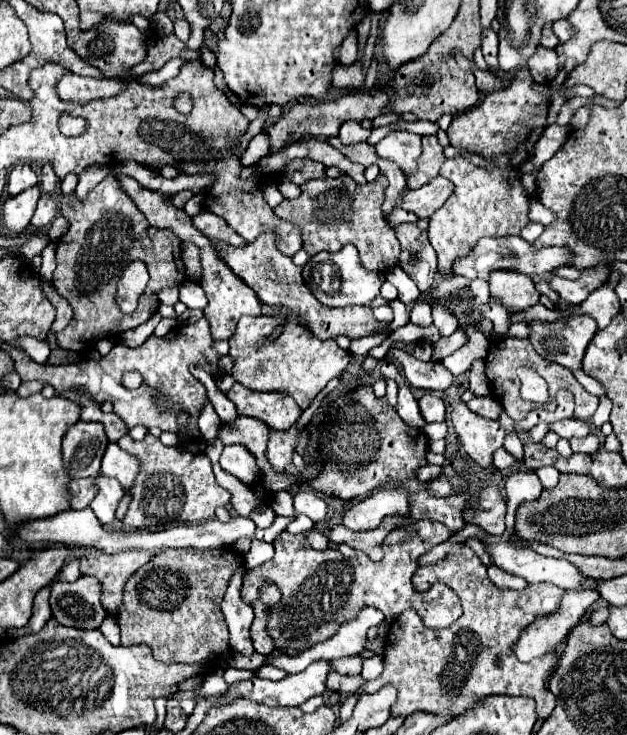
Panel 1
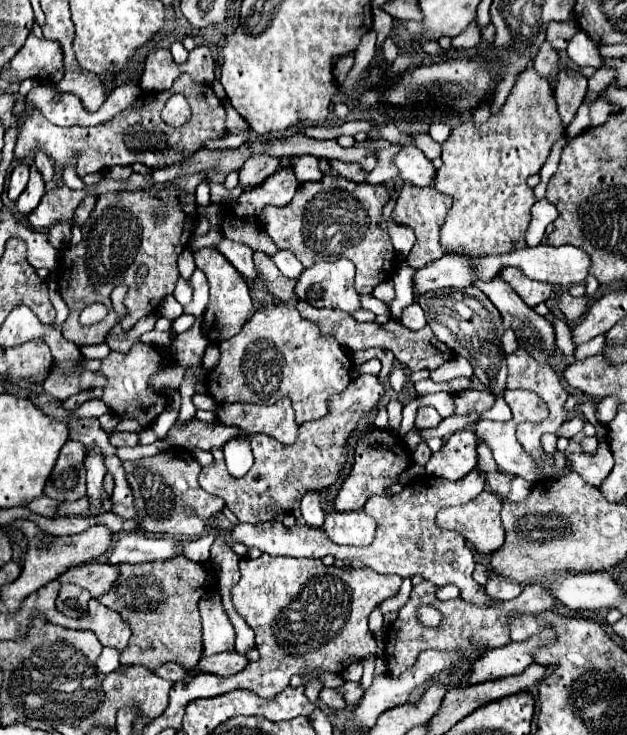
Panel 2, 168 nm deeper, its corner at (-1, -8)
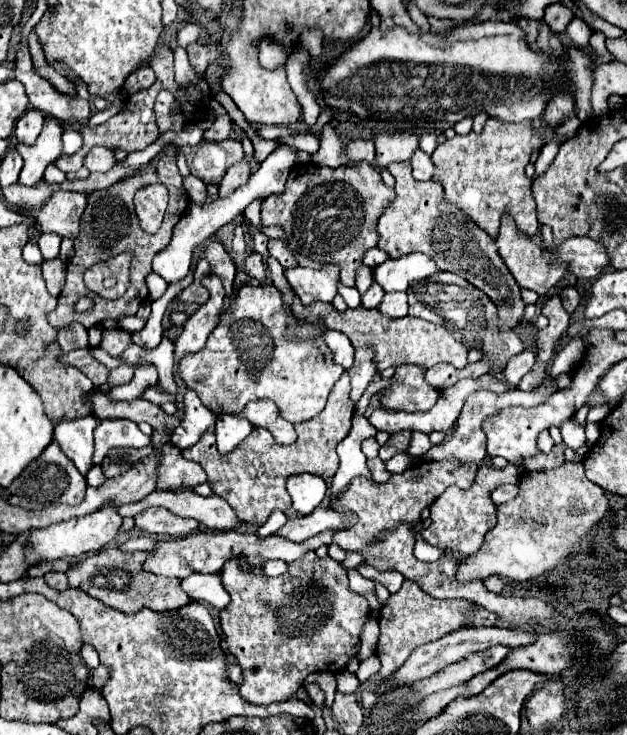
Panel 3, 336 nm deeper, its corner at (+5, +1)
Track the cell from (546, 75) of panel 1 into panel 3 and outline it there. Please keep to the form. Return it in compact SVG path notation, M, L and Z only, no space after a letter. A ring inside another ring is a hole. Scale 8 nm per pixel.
M518 20L518 26L526 32L526 42L536 42L540 34L540 22L536 20Z

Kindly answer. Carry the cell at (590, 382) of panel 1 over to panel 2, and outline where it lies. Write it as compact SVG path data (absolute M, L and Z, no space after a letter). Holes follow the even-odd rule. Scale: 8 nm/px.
M556 319L554 321L554 331L556 331L556 345L558 349L564 353L564 361L566 365L574 363L574 343L572 343L572 333L570 327L566 325L564 319Z

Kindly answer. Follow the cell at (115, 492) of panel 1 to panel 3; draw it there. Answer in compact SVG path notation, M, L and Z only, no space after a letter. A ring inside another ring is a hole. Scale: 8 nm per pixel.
M86 416L84 420L62 420L54 426L54 442L60 444L62 452L76 464L82 476L94 466L94 428L98 422L96 416Z

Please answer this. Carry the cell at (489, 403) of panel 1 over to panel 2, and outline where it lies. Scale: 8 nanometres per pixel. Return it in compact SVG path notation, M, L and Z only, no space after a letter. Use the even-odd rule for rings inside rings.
M474 413L470 417L466 417L466 415L462 415L462 417L446 417L438 427L426 429L426 431L418 431L418 435L424 441L428 441L430 437L436 437L436 435L442 439L442 437L448 437L448 435L460 431L460 429L466 429L470 423L476 423L476 421L478 421L478 413Z

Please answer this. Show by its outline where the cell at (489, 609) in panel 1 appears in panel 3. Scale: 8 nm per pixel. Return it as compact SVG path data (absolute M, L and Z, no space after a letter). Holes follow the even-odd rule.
M404 580L396 594L390 594L386 606L380 610L380 640L376 654L382 662L380 676L386 678L406 662L406 654L412 652L412 644L426 644L444 634L458 630L460 626L496 626L496 614L468 600L438 600L426 594L414 580Z

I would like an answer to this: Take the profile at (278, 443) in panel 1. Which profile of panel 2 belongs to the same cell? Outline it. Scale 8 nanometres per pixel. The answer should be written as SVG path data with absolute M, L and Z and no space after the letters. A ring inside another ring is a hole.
M360 375L350 381L344 393L330 399L330 411L326 417L300 425L298 441L294 445L286 447L266 435L252 437L254 465L242 479L230 477L224 461L214 461L212 465L202 467L200 485L204 491L222 497L242 523L262 523L292 513L296 501L306 491L320 491L336 483L348 459L348 439L358 429L360 419L376 409L382 397L384 387L374 375Z

